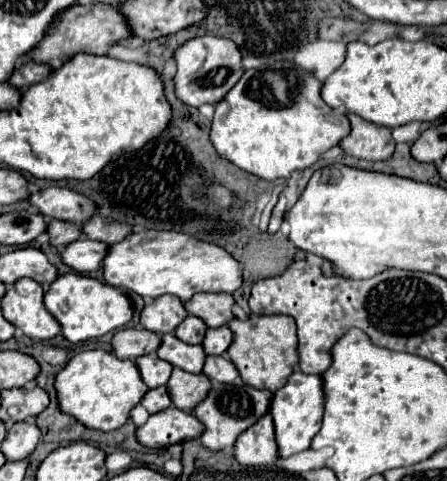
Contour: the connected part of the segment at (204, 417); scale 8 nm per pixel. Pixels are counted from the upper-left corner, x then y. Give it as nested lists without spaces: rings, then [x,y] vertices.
[[[239,378],[233,384],[221,384],[221,382],[213,382],[211,390],[207,392],[205,400],[201,400],[195,408],[193,414],[197,416],[197,420],[205,426],[203,434],[201,434],[201,444],[209,450],[227,450],[233,448],[237,436],[241,432],[245,432],[251,424],[255,424],[261,416],[265,416],[269,412],[269,404],[271,404],[271,392],[269,390],[257,390],[245,382],[241,382]]]

